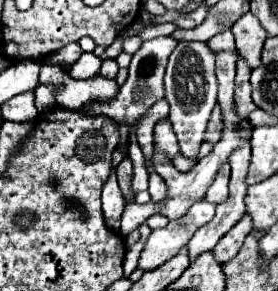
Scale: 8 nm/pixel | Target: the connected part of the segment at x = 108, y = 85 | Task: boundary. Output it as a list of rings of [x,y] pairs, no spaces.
[[[41,61],[39,83],[55,87],[55,101],[63,109],[81,109],[85,103],[95,99],[113,99],[119,91],[115,79],[105,79],[95,75],[85,81],[71,79],[59,65],[51,65]]]

